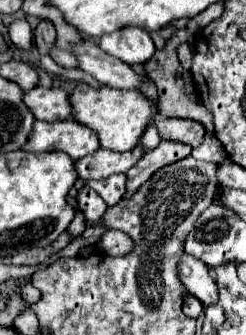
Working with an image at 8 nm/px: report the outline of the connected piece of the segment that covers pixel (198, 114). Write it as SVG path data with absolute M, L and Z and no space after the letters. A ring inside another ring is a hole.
M183 28L183 30L175 30L173 32L173 38L167 40L167 46L163 46L163 50L157 50L151 60L145 62L145 70L147 70L147 76L155 82L157 90L159 90L159 114L169 118L169 116L175 116L175 118L191 118L191 120L197 120L205 126L207 132L211 132L213 128L213 118L211 114L205 110L205 106L199 102L199 98L195 98L193 94L187 94L189 88L189 78L191 74L189 72L183 72L181 66L179 66L179 60L177 60L177 46L181 42L187 42L189 40L189 30ZM179 74L179 78L177 78Z

